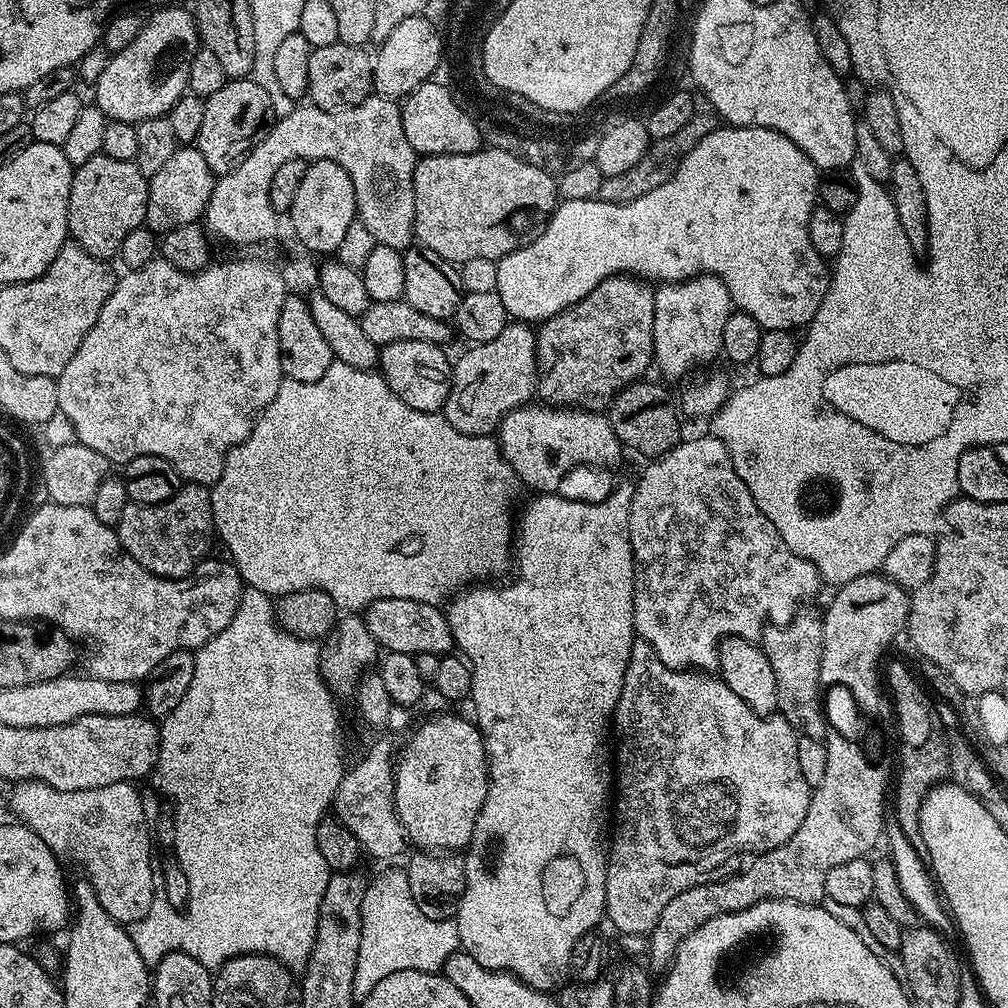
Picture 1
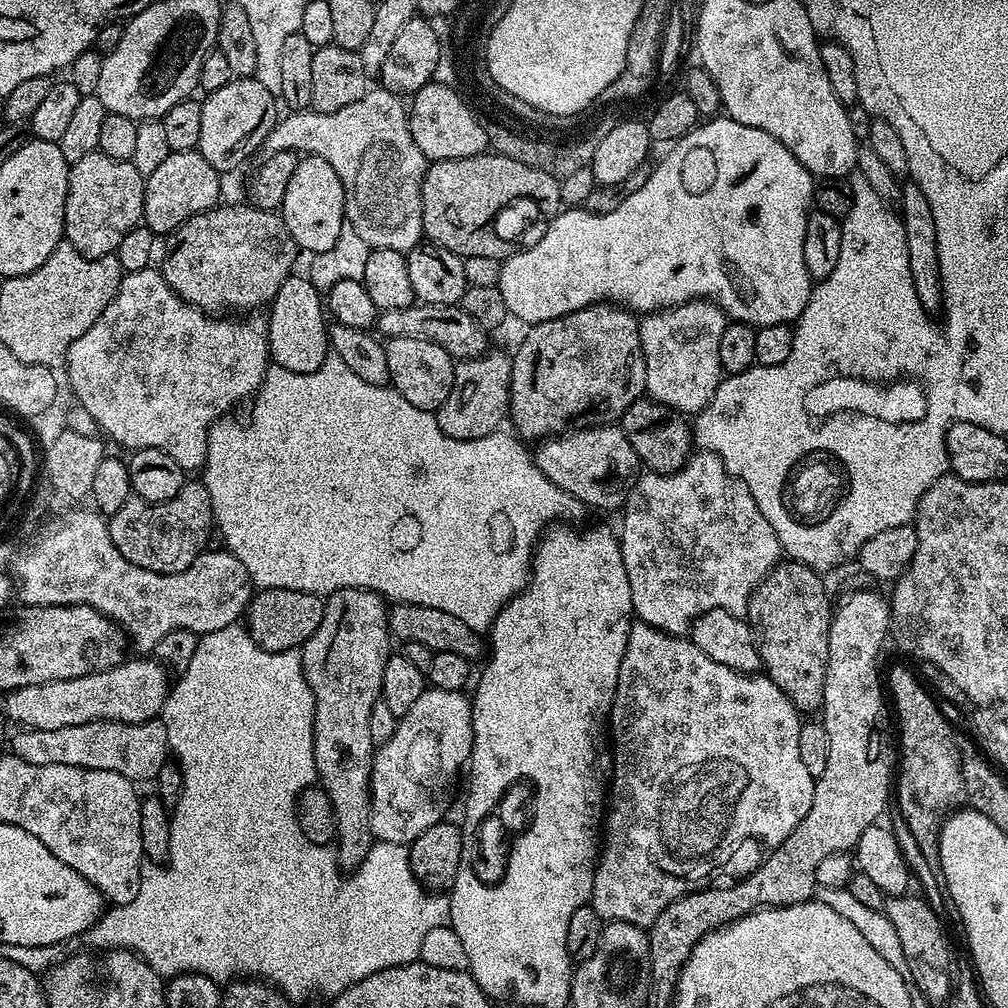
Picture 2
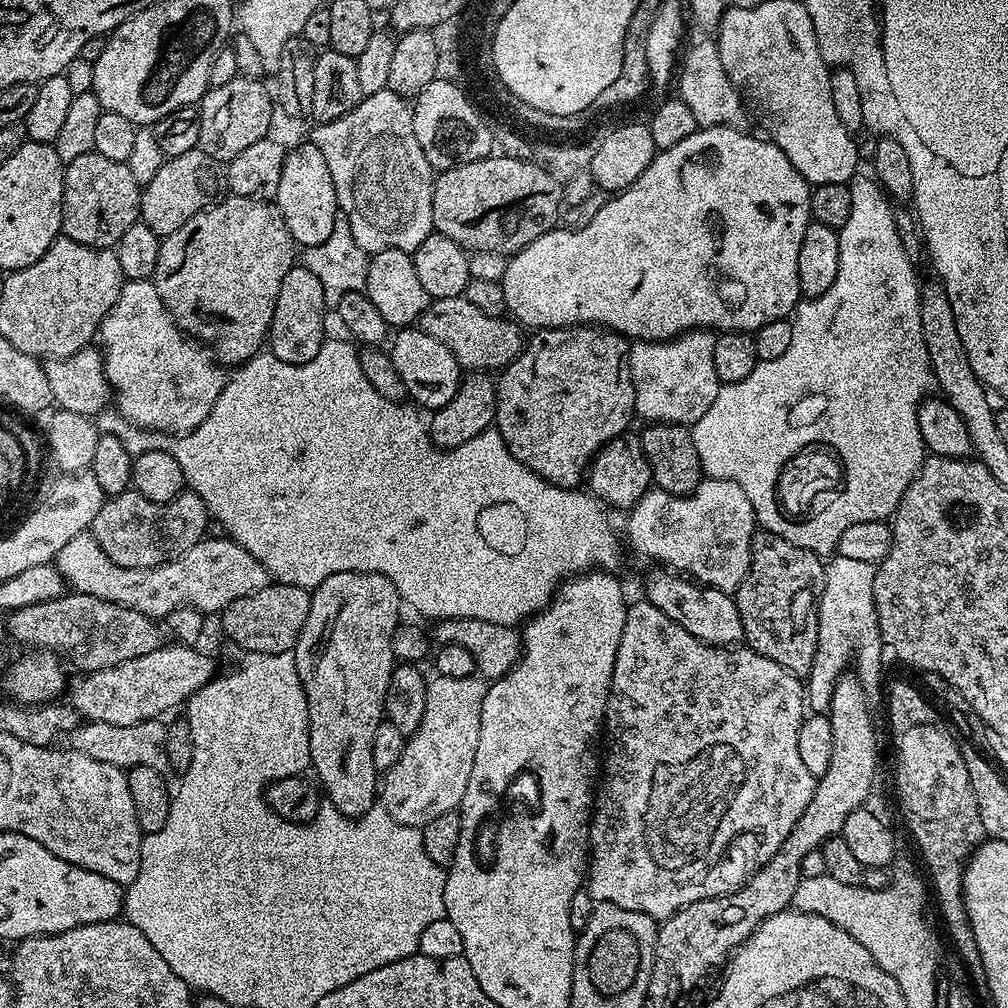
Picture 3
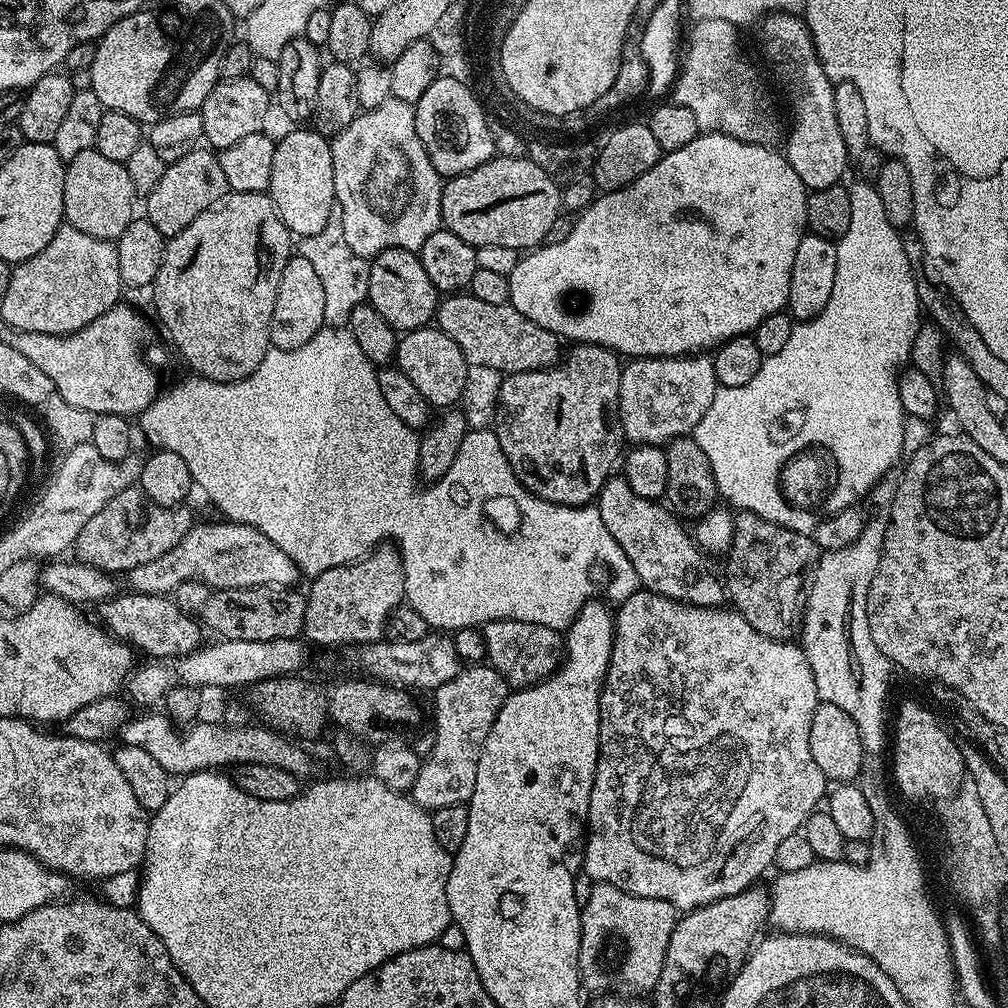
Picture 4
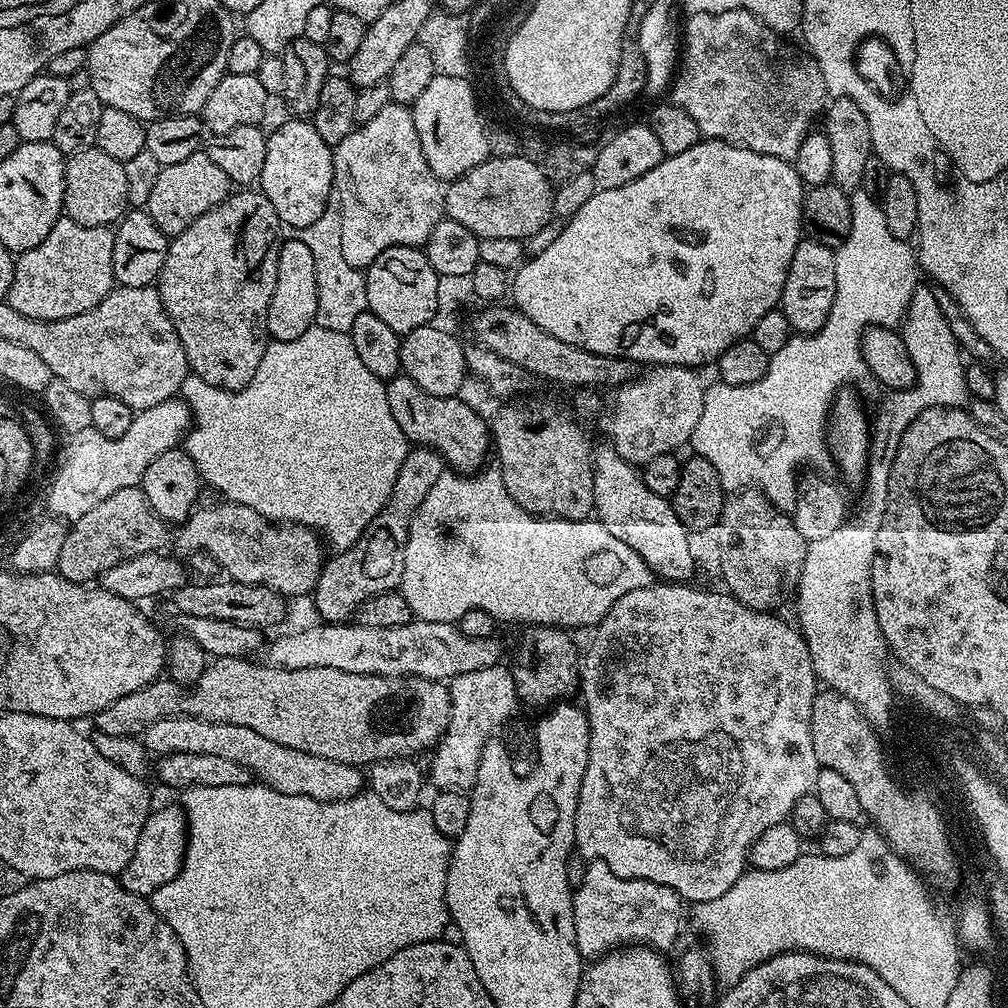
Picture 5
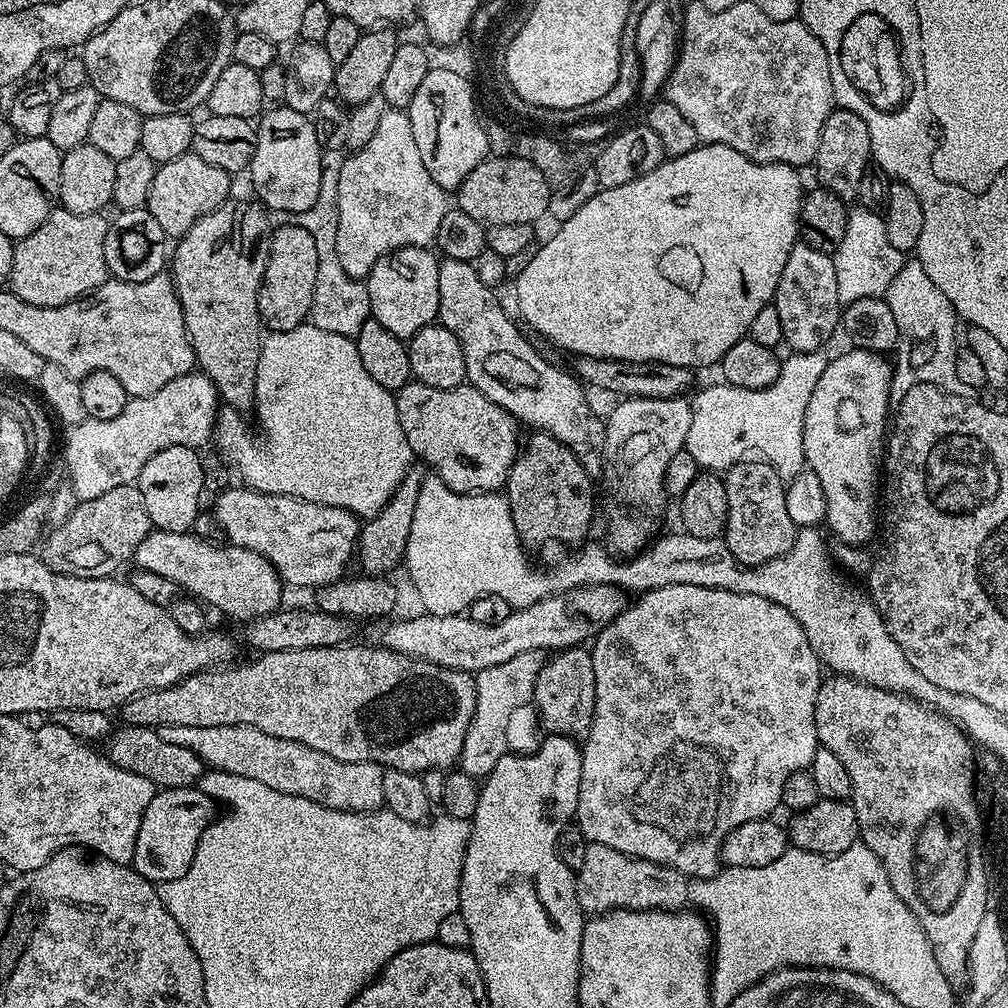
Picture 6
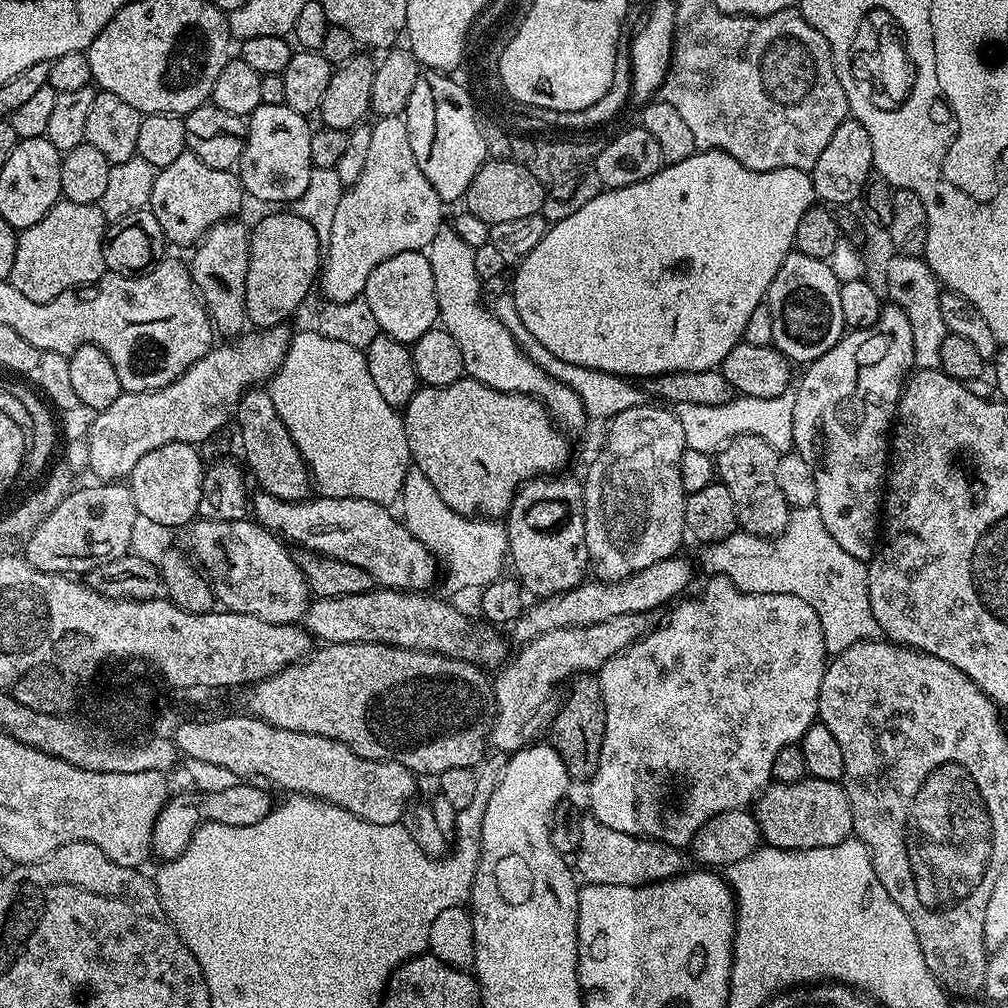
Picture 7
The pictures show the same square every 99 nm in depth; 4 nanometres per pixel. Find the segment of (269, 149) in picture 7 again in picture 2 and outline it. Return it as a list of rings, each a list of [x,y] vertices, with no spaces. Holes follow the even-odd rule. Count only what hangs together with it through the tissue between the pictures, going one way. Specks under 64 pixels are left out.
[[[301,155],[297,159],[294,175],[286,185],[286,198],[280,204],[278,212],[286,230],[290,230],[297,249],[304,251],[305,248],[308,254],[330,250],[346,219],[342,182],[334,166],[317,156]]]

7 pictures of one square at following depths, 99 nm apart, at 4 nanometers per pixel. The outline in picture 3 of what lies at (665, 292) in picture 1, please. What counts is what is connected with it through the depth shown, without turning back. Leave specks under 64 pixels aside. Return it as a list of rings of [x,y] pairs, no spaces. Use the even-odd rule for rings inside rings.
[[[712,330],[683,332],[673,340],[637,340],[628,345],[630,374],[634,382],[635,415],[648,424],[682,424],[691,426],[710,410],[721,388],[718,370],[714,370],[714,342],[717,333]]]

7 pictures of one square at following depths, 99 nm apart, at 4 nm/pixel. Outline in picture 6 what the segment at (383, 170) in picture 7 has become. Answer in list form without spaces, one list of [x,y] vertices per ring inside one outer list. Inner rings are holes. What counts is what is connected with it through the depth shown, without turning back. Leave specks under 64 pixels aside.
[[[389,108],[386,114],[382,114],[382,122],[378,125],[378,131],[370,137],[370,142],[348,155],[343,157],[344,164],[339,165],[338,259],[346,274],[355,278],[367,278],[370,270],[383,256],[389,256],[399,248],[422,248],[431,245],[438,234],[442,214],[450,207],[450,200],[444,197],[447,196],[445,189],[440,188],[438,182],[434,182],[434,178],[430,178],[426,171],[422,154],[418,154],[418,145],[414,142],[414,130],[410,130],[407,111]]]

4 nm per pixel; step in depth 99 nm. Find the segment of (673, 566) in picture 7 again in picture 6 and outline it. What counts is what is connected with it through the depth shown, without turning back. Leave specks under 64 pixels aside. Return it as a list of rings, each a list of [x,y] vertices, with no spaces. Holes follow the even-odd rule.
[[[613,584],[586,585],[582,588],[572,588],[565,592],[545,596],[533,605],[517,608],[505,618],[499,626],[482,626],[482,622],[474,622],[467,614],[454,616],[432,616],[419,614],[409,620],[393,619],[377,634],[375,643],[381,648],[389,648],[403,656],[411,656],[413,660],[425,660],[438,666],[446,666],[450,670],[462,670],[473,674],[486,670],[490,666],[499,666],[502,662],[510,662],[517,654],[539,652],[541,650],[563,650],[575,648],[589,643],[603,628],[626,607],[625,589],[616,588]]]

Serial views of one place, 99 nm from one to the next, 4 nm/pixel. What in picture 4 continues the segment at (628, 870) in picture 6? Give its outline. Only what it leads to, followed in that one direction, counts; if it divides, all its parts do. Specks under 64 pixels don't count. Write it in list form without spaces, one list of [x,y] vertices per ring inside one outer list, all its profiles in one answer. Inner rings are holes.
[[[595,883],[588,903],[581,907],[579,972],[581,987],[592,994],[640,994],[656,985],[665,964],[666,948],[678,910],[662,899],[629,895],[609,883]]]

